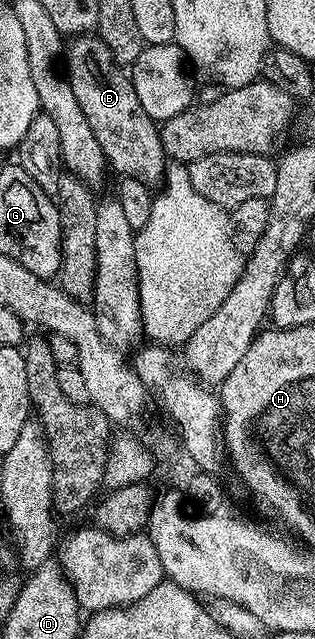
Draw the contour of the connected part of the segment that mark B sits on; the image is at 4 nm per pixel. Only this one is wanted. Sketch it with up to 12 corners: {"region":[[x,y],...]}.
{"region":[[98,35],[65,72],[108,166],[162,186],[169,158],[128,70]]}

